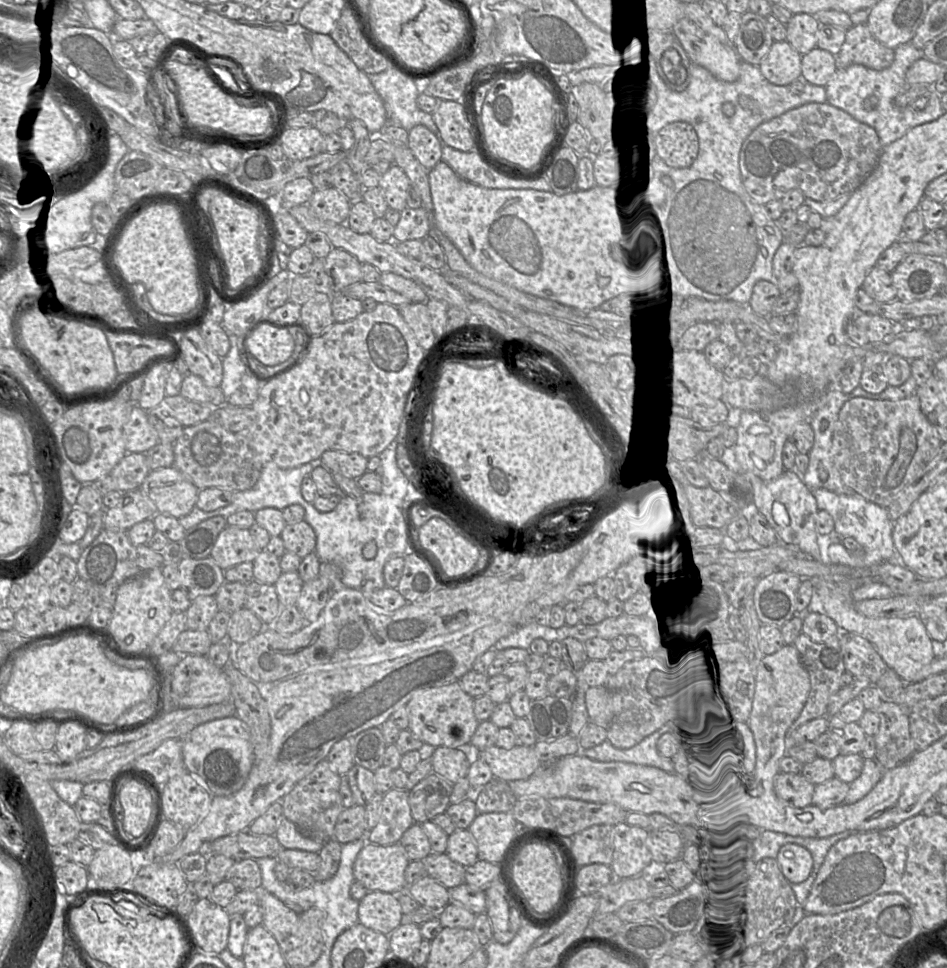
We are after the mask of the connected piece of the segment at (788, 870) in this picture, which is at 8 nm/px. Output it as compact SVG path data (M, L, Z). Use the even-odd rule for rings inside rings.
M798 844L782 846L775 859L784 877L791 884L798 884L805 881L813 870L811 853Z

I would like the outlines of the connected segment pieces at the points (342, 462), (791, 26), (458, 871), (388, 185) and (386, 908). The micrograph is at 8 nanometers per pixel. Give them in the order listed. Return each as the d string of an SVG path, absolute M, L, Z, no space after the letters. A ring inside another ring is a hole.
M338 450L325 451L317 464L321 464L331 472L358 479L367 471L368 458L354 452Z
M794 14L786 25L786 41L801 55L808 53L816 48L816 33L819 24L811 14Z
M431 853L423 860L426 875L438 880L447 889L465 883L465 868L444 854Z
M396 164L380 177L378 186L385 198L389 208L402 211L406 208L407 193L410 188L410 182L404 171Z
M368 892L358 906L358 920L363 926L390 935L401 925L403 912L396 894Z

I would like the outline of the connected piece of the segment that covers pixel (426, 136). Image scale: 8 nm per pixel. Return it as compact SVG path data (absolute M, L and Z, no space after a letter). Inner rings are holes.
M416 125L408 131L407 147L426 169L432 169L441 161L442 142L423 125Z

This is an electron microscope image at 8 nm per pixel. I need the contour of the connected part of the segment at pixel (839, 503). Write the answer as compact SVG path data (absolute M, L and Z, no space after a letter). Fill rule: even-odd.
M825 488L813 491L819 511L827 511L834 520L834 533L842 538L854 538L862 547L863 568L850 567L853 570L869 570L876 565L898 559L893 543L894 522L887 508L869 502L854 494L837 494Z

